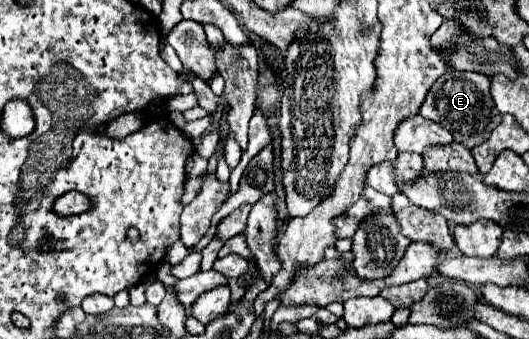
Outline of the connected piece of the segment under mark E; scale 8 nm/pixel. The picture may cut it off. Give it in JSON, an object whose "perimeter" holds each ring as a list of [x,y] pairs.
{"perimeter":[[[449,71],[435,81],[435,85],[429,89],[419,115],[427,119],[445,119],[445,127],[453,133],[457,143],[463,143],[467,149],[473,149],[475,145],[481,145],[487,141],[491,131],[499,125],[501,113],[495,109],[493,97],[491,97],[491,79],[481,73],[471,71]]]}

